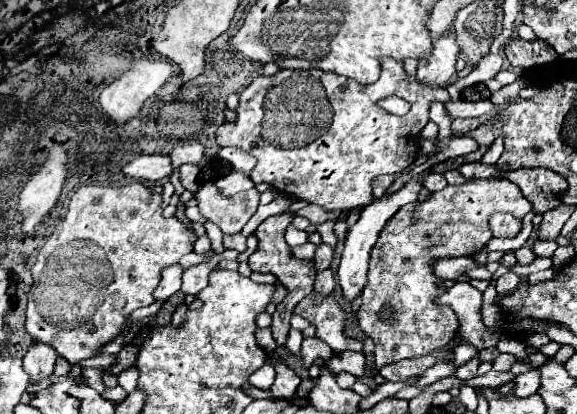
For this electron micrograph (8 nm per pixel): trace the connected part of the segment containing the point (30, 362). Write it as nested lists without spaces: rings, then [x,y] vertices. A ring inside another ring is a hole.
[[[35,342],[23,356],[23,370],[31,376],[31,382],[47,380],[55,370],[55,358],[57,354],[51,350],[51,346]]]

